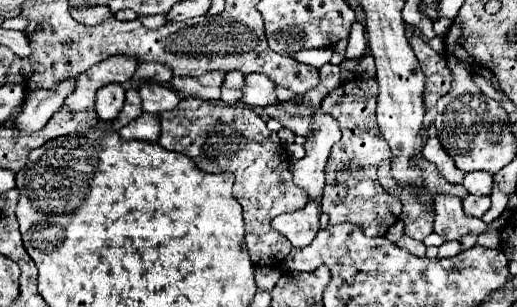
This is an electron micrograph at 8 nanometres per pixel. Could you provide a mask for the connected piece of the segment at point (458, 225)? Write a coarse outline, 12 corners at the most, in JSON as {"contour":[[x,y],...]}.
{"contour":[[436,193],[434,231],[444,239],[484,233],[487,224],[466,217],[460,197]]}

